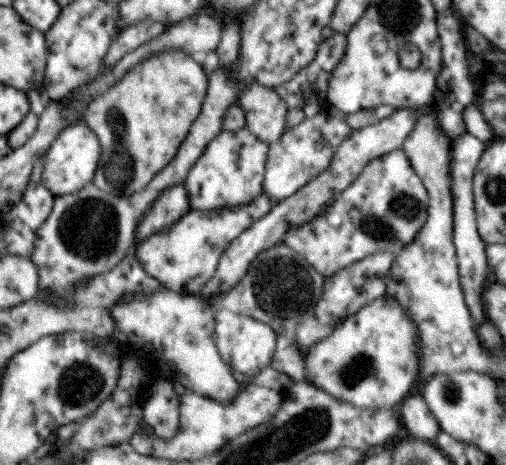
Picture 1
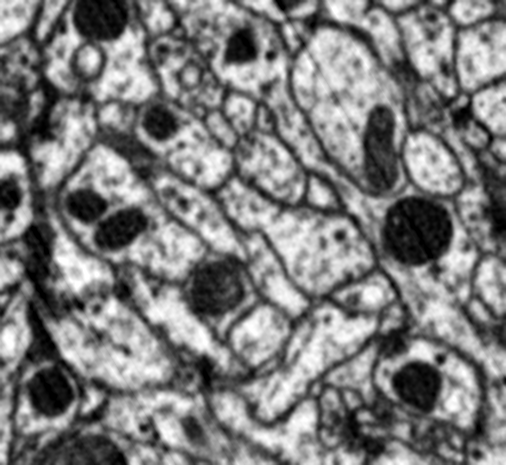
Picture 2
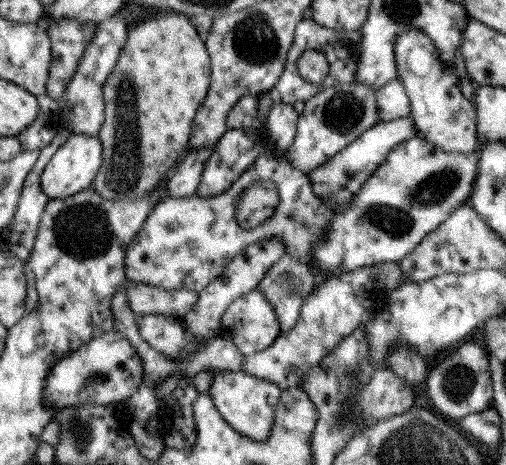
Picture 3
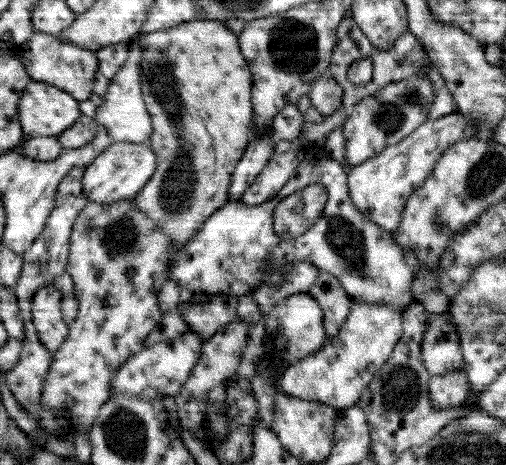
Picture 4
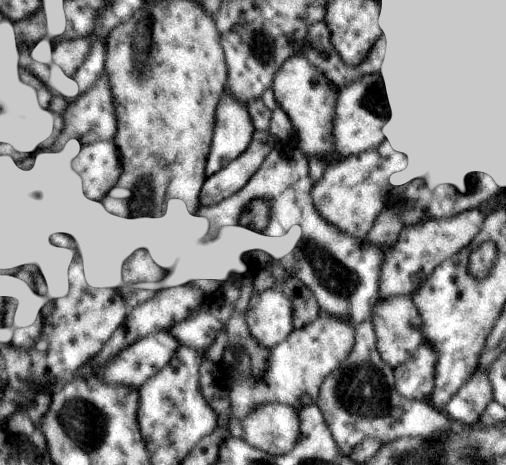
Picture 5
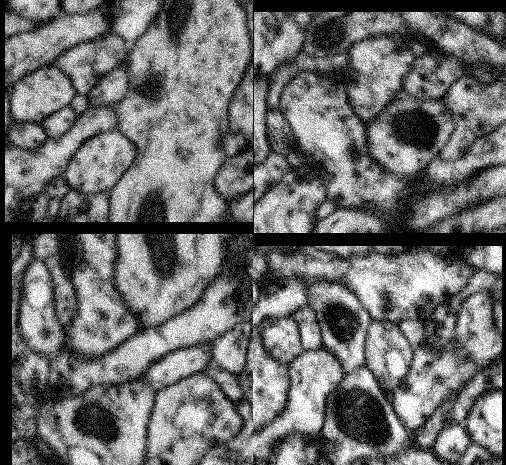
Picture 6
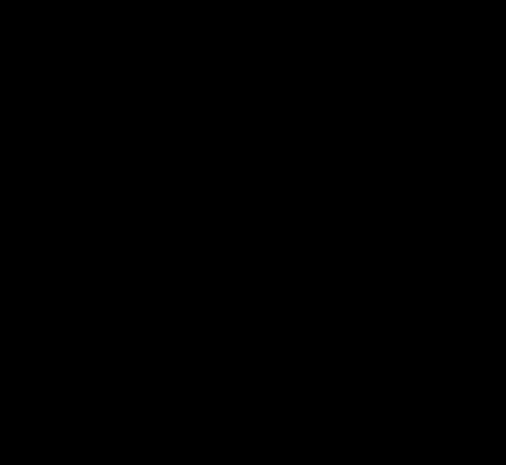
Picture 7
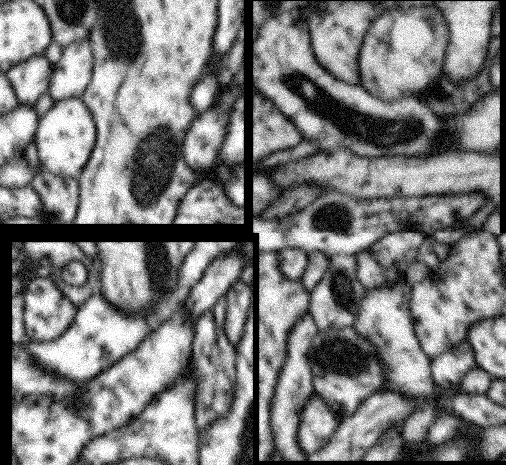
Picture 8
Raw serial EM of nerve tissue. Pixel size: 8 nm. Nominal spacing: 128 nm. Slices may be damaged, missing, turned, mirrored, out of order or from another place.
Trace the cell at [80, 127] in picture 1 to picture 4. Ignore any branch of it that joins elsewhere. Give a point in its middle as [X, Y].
[126, 167]

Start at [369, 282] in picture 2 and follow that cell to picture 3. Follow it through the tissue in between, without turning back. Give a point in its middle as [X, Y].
[148, 300]

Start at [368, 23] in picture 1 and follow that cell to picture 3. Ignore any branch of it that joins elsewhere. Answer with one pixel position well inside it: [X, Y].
[403, 0]

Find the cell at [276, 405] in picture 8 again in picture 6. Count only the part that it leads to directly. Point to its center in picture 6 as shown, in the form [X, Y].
[314, 374]

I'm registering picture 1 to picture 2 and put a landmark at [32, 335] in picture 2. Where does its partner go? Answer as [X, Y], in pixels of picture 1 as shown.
[473, 335]

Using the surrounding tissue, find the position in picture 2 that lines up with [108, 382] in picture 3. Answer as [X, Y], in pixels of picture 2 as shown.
[397, 383]

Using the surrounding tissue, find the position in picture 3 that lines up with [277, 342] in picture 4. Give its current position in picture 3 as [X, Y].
[237, 334]

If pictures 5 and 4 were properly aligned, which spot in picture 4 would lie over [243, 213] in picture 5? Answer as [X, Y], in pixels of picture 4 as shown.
[282, 215]

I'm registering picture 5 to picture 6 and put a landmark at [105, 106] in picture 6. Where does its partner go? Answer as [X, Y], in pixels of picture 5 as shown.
[84, 111]

